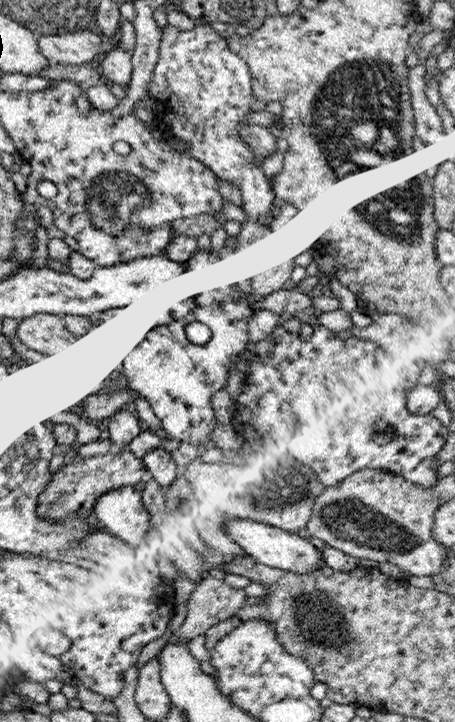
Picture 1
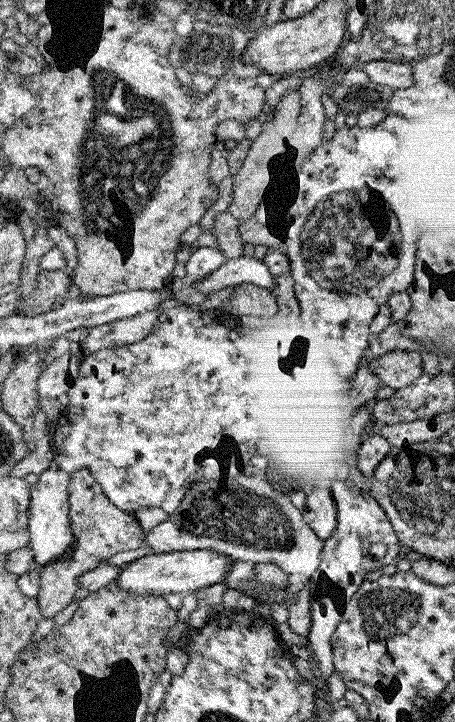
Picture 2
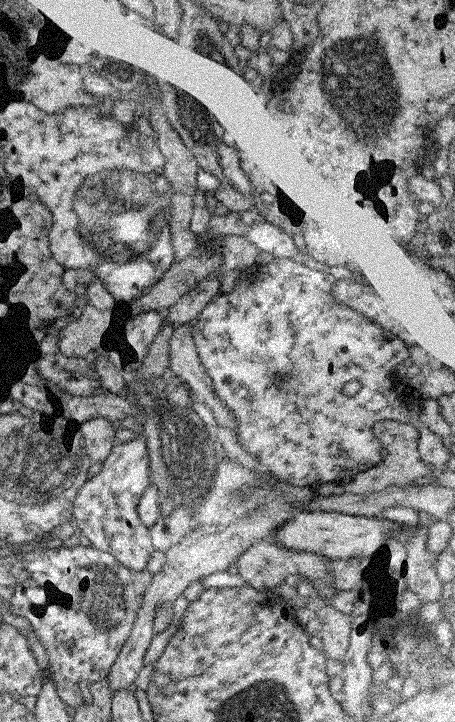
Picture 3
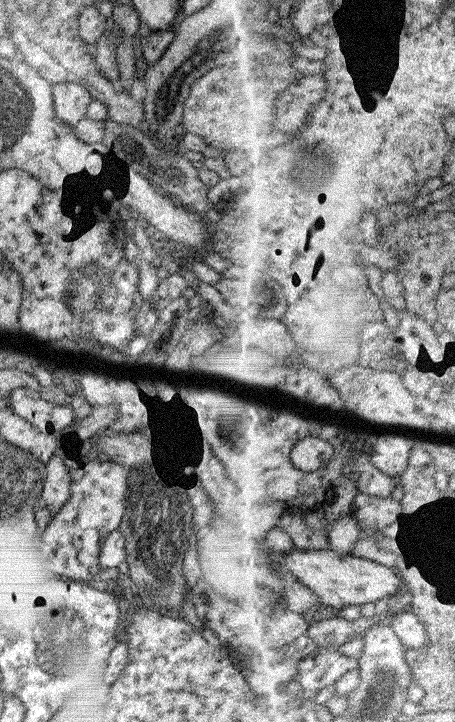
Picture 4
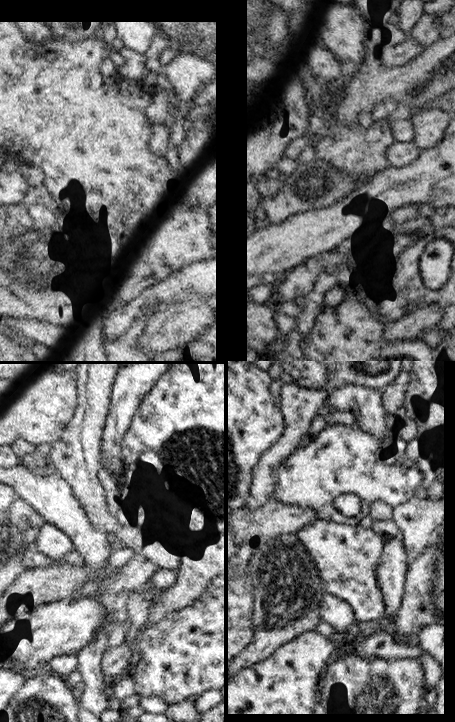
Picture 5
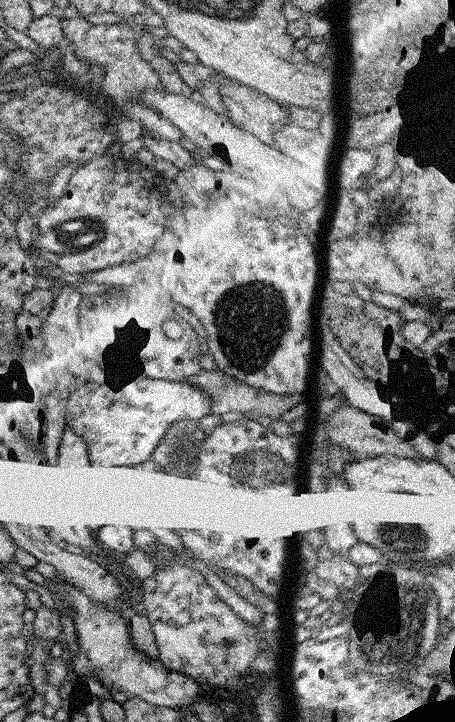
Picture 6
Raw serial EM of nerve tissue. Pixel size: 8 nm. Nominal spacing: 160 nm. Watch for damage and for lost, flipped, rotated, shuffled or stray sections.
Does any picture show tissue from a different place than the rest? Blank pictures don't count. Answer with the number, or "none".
none

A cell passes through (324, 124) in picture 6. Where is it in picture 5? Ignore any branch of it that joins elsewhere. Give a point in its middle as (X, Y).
(77, 458)

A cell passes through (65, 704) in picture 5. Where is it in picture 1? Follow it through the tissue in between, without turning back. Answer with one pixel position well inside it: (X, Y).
(373, 515)

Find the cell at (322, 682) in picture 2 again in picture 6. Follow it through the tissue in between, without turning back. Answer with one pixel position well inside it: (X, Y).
(120, 422)

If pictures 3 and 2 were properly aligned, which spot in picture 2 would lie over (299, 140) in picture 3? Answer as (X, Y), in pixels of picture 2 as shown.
(195, 200)

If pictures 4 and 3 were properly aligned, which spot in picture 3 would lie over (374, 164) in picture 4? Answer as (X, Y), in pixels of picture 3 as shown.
(408, 73)

